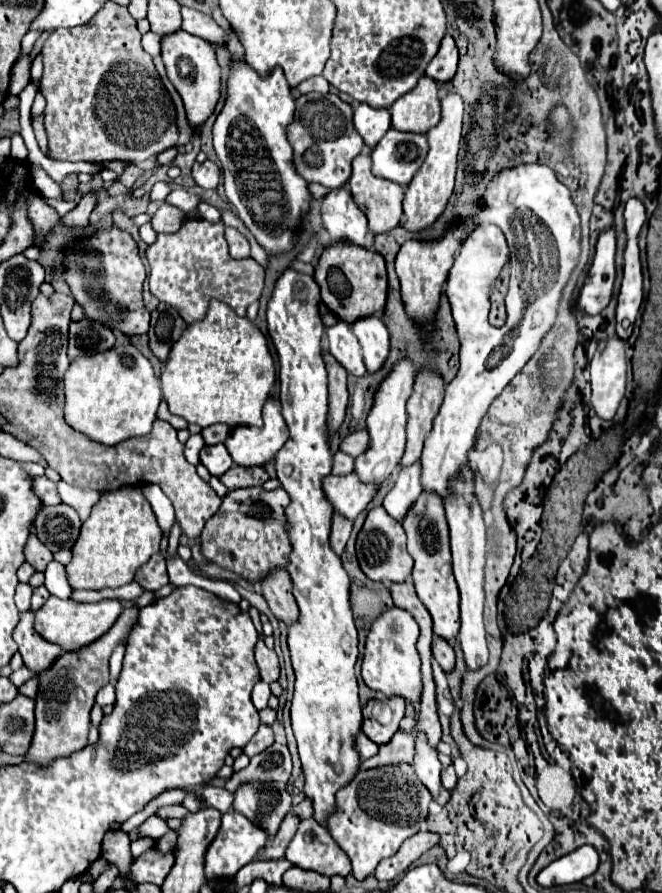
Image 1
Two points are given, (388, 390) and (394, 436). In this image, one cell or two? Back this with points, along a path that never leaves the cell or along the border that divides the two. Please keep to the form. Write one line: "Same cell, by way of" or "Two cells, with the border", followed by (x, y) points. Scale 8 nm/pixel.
Same cell, by way of (395, 428)

